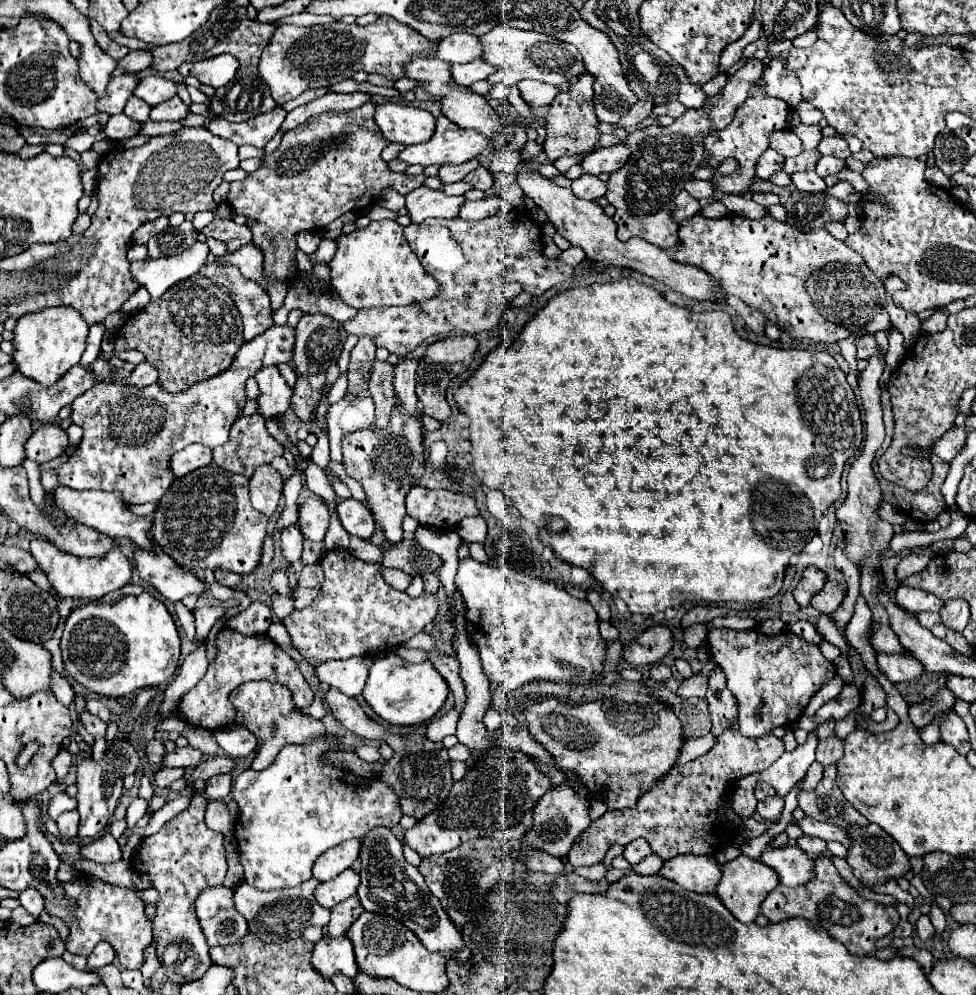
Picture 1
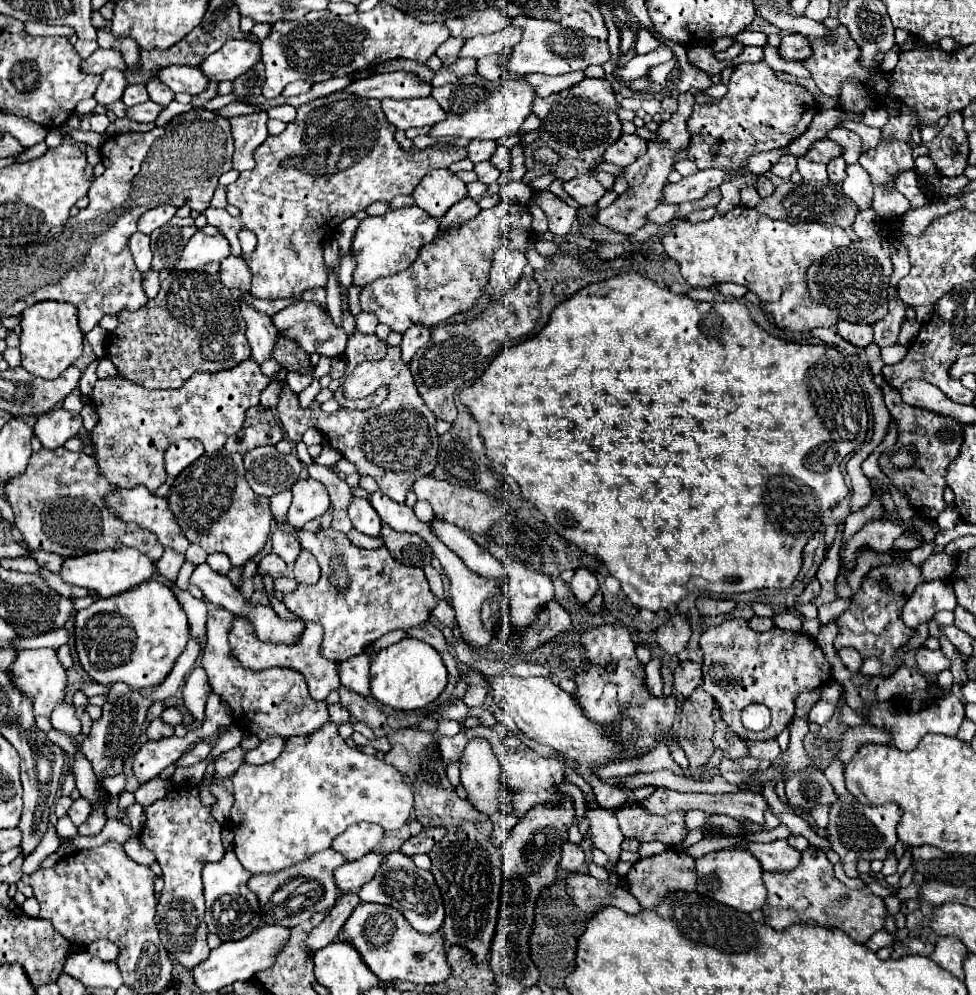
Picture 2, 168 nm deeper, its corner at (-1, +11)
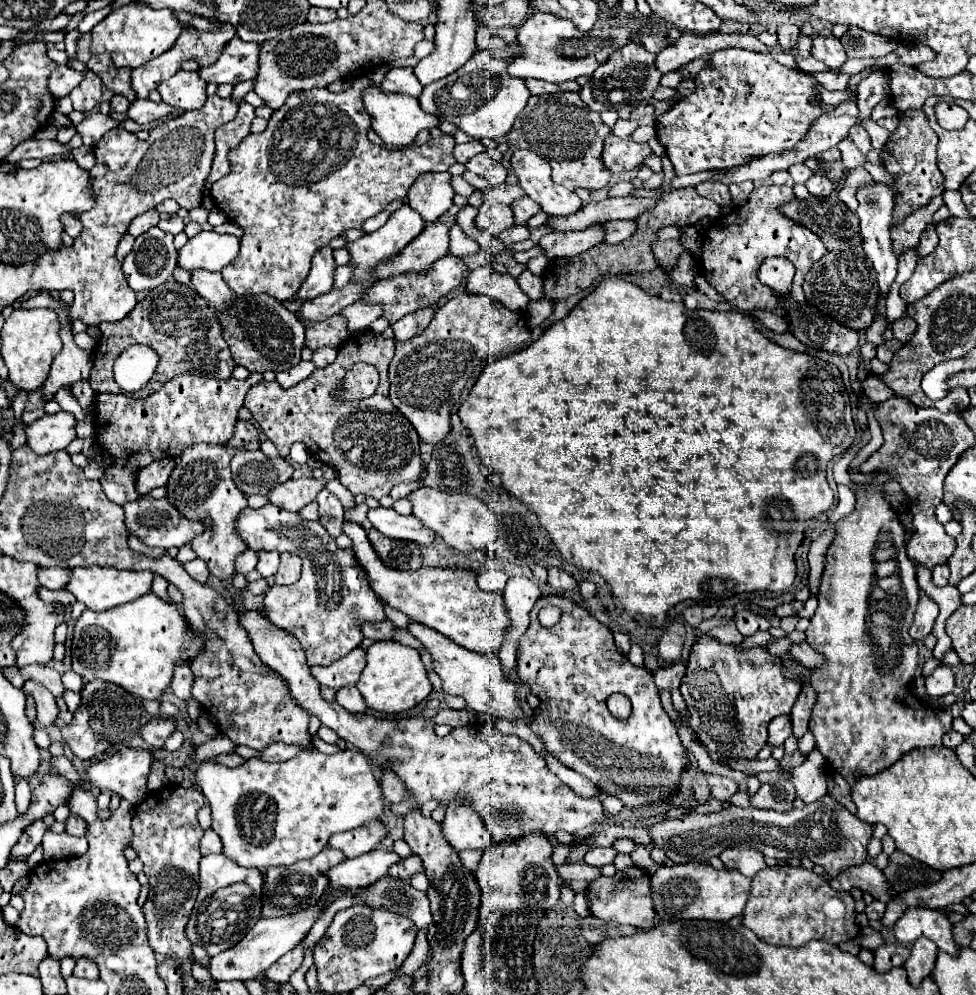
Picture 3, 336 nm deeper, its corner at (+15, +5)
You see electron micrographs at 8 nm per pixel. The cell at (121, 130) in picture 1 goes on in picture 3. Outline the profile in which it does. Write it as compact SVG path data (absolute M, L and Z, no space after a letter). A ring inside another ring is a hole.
M134 100L134 102L130 104L126 116L128 116L130 120L134 120L136 124L146 124L146 122L152 122L152 120L168 114L168 112L180 114L180 110L176 110L176 108L172 108L172 106L164 104L164 102L156 104L156 102L152 102L152 100Z

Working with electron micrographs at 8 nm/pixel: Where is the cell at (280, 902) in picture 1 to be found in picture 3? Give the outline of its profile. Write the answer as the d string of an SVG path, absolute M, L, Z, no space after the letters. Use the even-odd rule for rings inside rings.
M324 848L310 860L300 860L288 868L268 868L264 872L264 886L262 886L262 912L264 916L290 916L294 912L314 908L320 900L322 892L328 888L328 868L336 866L344 860L342 852L332 848Z

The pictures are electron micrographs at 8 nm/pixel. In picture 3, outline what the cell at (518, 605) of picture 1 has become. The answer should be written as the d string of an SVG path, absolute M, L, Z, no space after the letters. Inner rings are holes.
M380 506L376 510L368 510L368 520L384 536L408 540L408 542L414 542L422 548L434 548L436 534L426 524L422 524L414 514L402 516L394 508Z

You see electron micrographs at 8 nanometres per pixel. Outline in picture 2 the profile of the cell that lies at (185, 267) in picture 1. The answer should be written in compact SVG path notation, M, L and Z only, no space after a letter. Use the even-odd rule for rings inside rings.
M196 232L188 240L176 264L176 270L200 270L210 262L222 262L224 258L228 258L228 254L230 254L230 242L224 234L208 236L204 232Z

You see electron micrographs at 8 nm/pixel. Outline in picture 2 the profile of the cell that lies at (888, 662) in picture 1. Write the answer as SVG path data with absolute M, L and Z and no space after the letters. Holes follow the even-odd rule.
M920 648L916 654L916 662L922 674L940 674L942 670L950 670L952 662L940 652L940 650L928 650L928 648Z

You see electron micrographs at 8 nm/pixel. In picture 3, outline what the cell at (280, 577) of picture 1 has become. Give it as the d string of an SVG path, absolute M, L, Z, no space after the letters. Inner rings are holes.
M246 550L244 554L240 554L236 558L236 572L238 574L248 574L248 572L252 572L256 568L256 564L258 564L256 552L254 550Z

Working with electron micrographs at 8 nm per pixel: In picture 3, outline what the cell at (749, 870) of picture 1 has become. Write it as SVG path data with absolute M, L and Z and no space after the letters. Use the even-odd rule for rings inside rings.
M708 862L672 864L652 874L652 892L656 892L656 912L660 918L706 918L728 922L742 914L750 892L750 878L734 868L718 870Z

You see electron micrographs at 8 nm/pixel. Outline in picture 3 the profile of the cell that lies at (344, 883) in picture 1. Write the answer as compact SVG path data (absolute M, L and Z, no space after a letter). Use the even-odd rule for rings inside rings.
M376 848L372 852L366 852L362 856L356 856L352 860L344 860L342 864L328 870L330 886L332 888L348 888L350 892L364 888L368 884L374 884L380 880L388 866L398 860L396 852L380 852L382 848Z

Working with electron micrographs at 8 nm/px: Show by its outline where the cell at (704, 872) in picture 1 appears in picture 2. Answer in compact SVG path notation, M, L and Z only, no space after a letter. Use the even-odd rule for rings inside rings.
M668 848L662 854L638 860L628 874L624 876L628 882L628 892L638 898L640 906L646 910L656 908L668 894L672 892L694 892L696 890L696 872L694 872L694 858L684 854L682 850Z

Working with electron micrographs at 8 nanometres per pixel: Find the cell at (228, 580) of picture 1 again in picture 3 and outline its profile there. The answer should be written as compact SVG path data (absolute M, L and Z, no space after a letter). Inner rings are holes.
M196 558L196 560L192 560L192 562L186 562L186 564L184 564L184 570L186 570L196 582L200 582L200 584L206 584L206 580L208 580L208 576L210 576L210 570L208 570L206 562L200 560L200 558Z

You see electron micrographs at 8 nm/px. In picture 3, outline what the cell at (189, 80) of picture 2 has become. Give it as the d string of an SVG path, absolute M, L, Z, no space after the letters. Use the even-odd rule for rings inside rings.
M178 70L174 76L170 76L158 86L158 92L166 104L182 108L186 112L204 106L206 82L200 80L198 72Z

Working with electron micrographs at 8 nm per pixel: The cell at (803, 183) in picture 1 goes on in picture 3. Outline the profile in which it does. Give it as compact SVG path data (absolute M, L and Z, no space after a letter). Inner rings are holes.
M794 164L792 168L788 168L788 174L794 178L794 182L804 184L812 176L812 170L806 164Z

